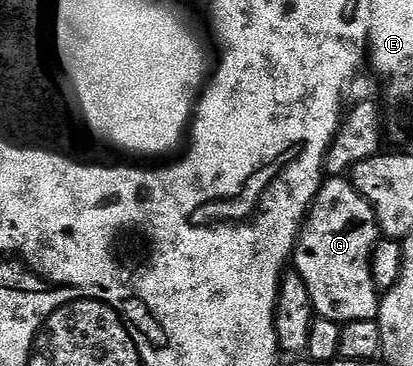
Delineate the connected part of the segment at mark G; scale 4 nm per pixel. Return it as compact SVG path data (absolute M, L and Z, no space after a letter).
M326 176L321 182L313 205L305 215L301 225L301 233L297 236L297 248L291 258L292 268L307 283L307 291L311 291L311 303L316 316L326 317L338 323L358 321L359 319L374 320L381 307L381 297L373 282L373 253L378 241L382 240L381 228L375 219L375 211L363 195L359 195L348 176Z

